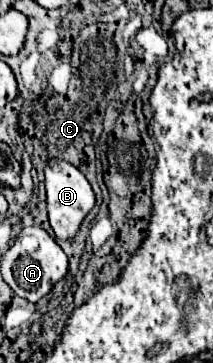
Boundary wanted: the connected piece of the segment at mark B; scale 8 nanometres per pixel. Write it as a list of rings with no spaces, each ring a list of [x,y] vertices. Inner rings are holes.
[[[49,159],[45,165],[45,187],[47,187],[47,211],[49,211],[49,223],[55,231],[55,237],[59,239],[73,239],[83,217],[93,209],[95,205],[95,193],[85,179],[85,175],[71,163],[63,159]]]

